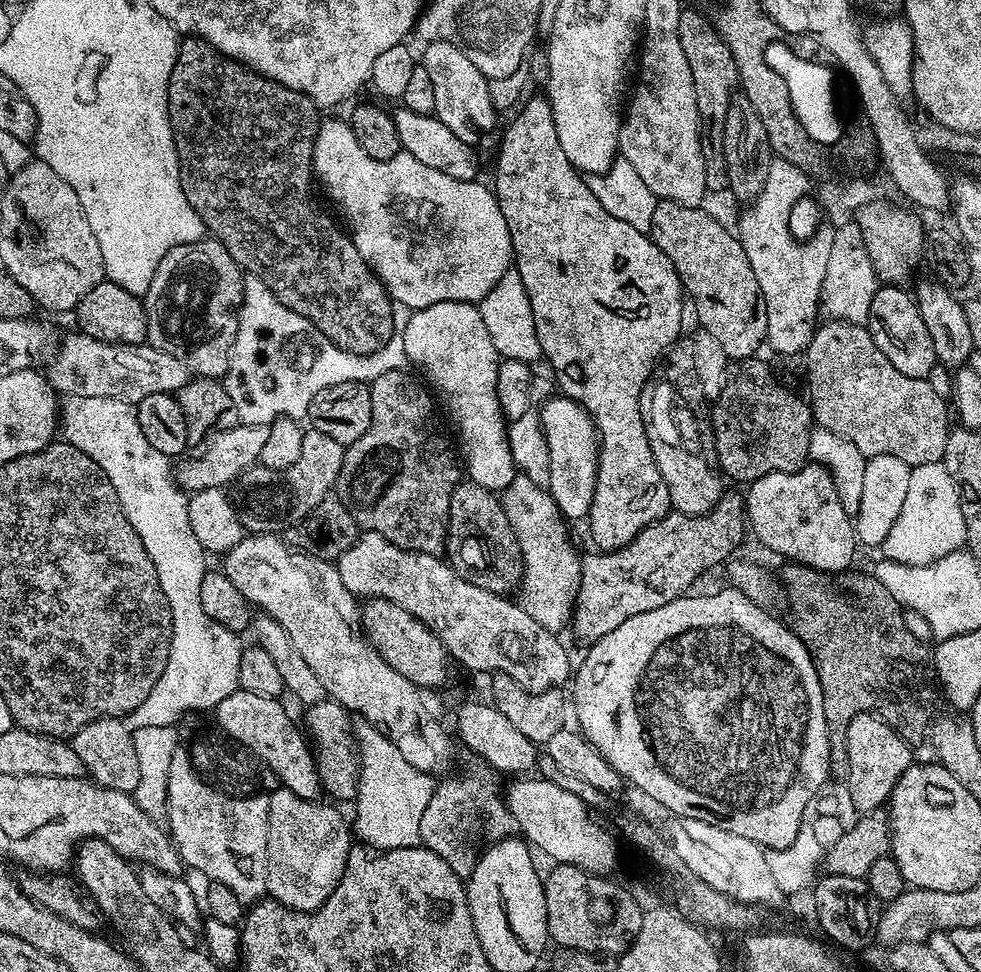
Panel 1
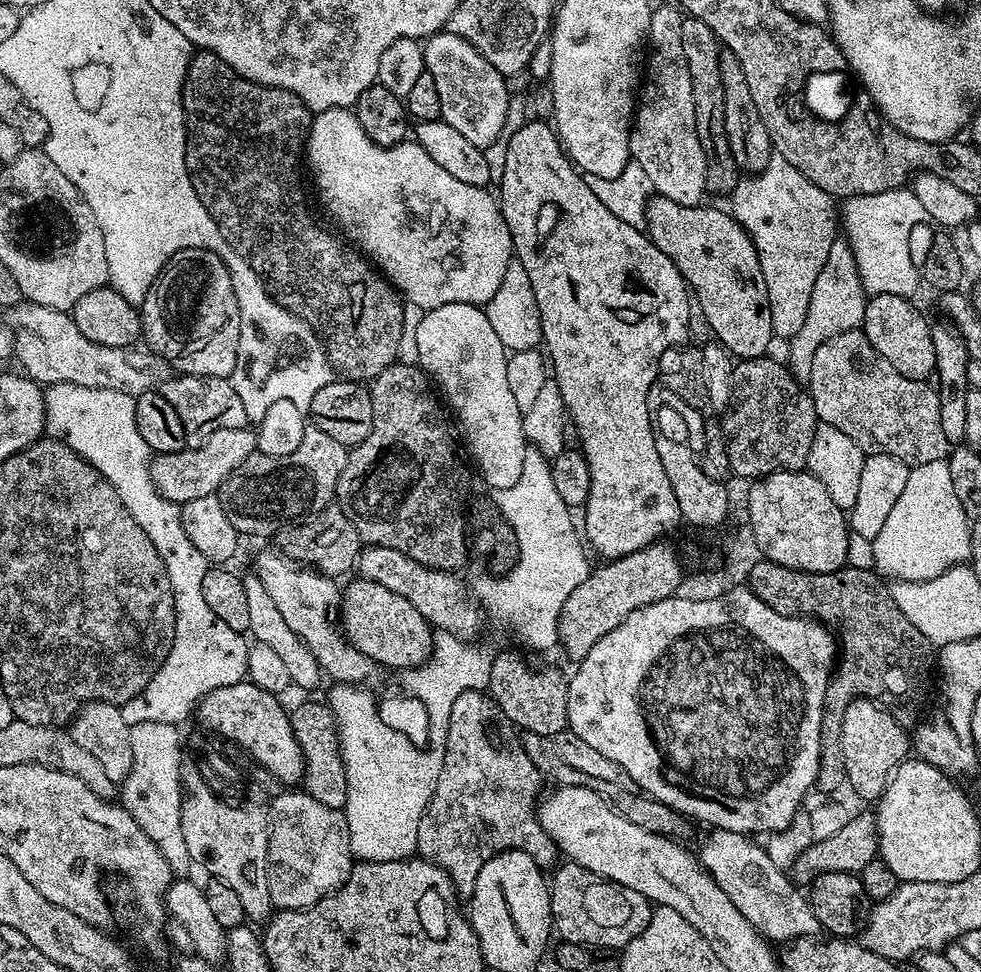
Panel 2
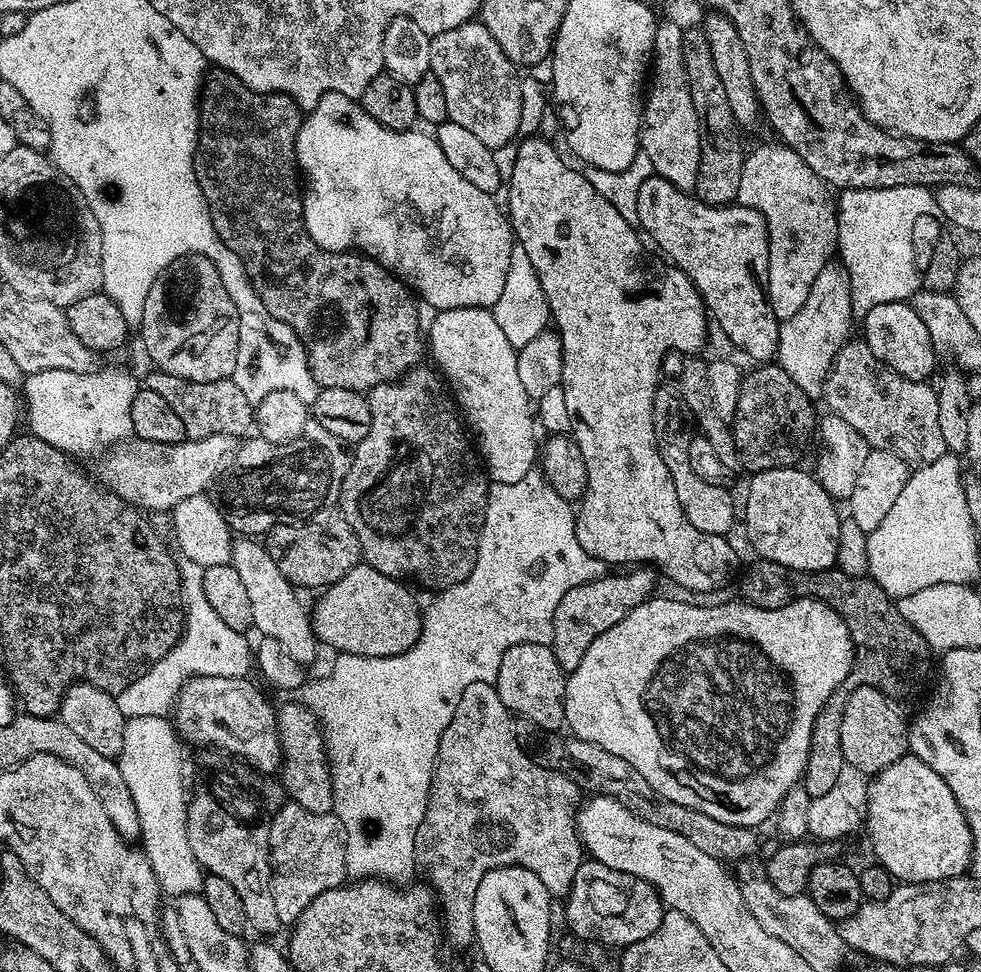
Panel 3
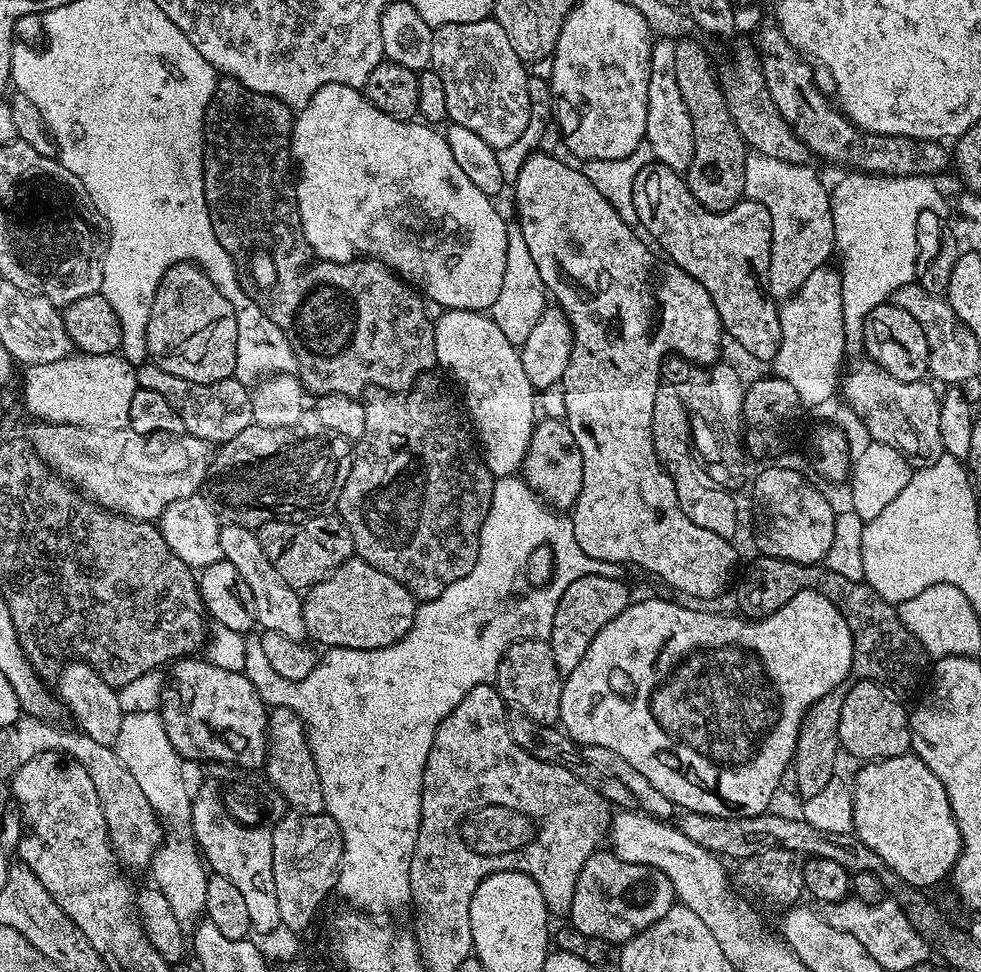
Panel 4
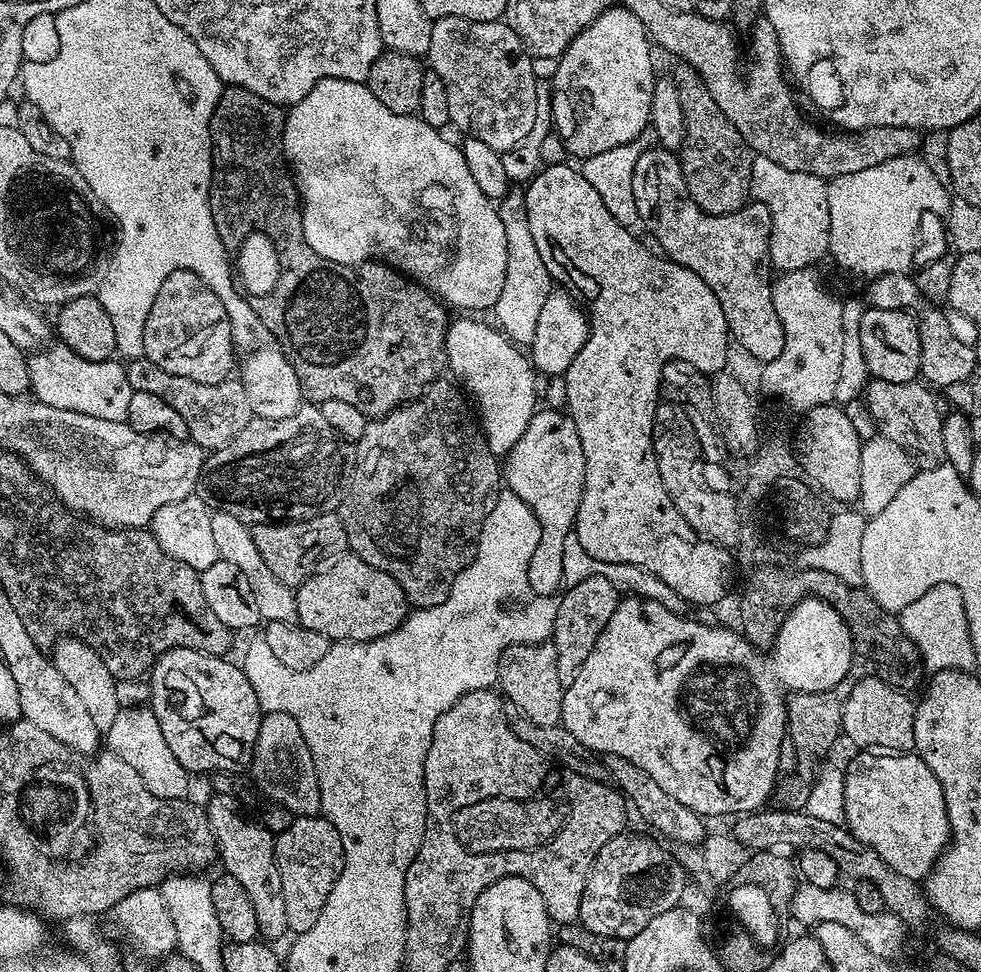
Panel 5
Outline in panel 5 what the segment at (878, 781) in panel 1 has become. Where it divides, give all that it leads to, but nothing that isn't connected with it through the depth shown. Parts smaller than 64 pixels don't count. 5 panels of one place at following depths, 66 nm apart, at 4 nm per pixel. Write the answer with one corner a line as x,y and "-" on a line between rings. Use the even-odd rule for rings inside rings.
876,676
855,681
842,710
843,735
853,740
860,750
887,750
908,754
915,749
914,714
916,705
907,691
900,691

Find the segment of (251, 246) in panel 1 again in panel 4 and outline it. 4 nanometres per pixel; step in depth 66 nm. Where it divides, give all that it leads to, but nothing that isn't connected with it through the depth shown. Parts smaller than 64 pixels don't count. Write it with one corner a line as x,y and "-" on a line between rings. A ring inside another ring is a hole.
224,76
216,81
216,93
212,95
212,100
208,104
208,109
204,115
204,189
206,190
206,206
210,214
210,222
216,226
216,234
221,241
229,242
235,236
241,236
244,240
256,244
252,246
263,246
271,252
274,258
274,270
276,271
276,298
278,306
284,308
282,314
276,316
280,320
282,334
290,342
290,346
296,355
296,372
300,377
301,384
313,397
325,396
326,394
346,394
347,396
359,397
363,388
368,388
373,384
380,392
405,392
415,384
417,378
431,373
437,367
436,347
434,346
434,320
424,309
426,300
421,293
417,292
411,284
405,284
392,269
385,264
379,264
376,260
367,258
357,258
348,260
344,264
322,260
317,256
316,251
306,242
302,222
300,221
300,211
296,201
296,185
294,183
294,157
292,154
292,122
294,119
293,109
287,108
278,98
258,94
242,82
238,82
232,76

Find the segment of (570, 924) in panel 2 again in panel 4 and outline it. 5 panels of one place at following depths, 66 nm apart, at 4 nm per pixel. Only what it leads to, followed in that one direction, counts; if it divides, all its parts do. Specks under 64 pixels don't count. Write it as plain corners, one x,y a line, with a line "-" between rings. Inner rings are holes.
597,850
590,858
586,858
586,866
582,866
582,874
578,874
578,886
574,886
570,924
571,927
582,930
582,934
600,936
603,940
613,942
627,942
654,922
658,922
662,914
666,914
666,910
670,910
675,903
676,891
672,880
666,878
666,874
662,874
656,868
649,868
646,864
626,862
611,850

